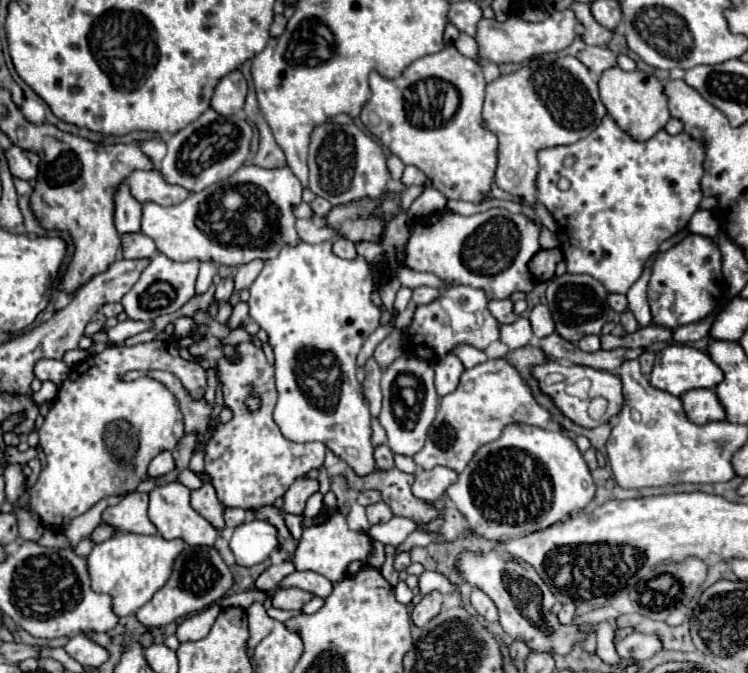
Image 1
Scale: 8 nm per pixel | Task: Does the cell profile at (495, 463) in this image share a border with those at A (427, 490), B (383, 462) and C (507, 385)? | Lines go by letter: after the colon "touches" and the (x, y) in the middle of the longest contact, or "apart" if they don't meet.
A: touches (452, 484)
B: apart
C: touches (499, 437)

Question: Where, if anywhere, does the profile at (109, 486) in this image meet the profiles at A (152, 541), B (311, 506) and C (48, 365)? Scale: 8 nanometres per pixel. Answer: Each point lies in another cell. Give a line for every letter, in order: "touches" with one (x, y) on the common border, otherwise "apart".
A: apart
B: apart
C: touches (67, 377)

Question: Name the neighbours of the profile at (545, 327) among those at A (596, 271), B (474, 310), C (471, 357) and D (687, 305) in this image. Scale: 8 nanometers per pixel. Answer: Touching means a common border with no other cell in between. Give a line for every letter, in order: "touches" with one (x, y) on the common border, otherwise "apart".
A: apart
B: apart
C: apart
D: apart

